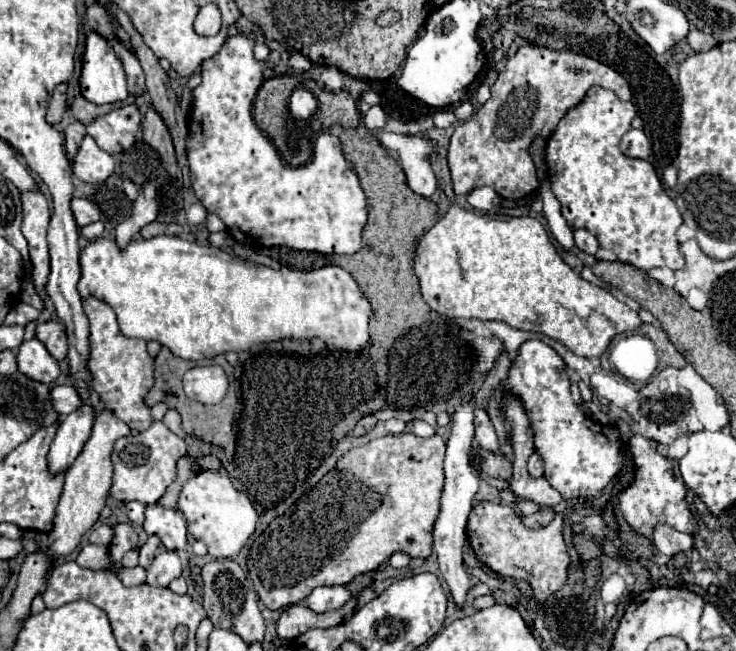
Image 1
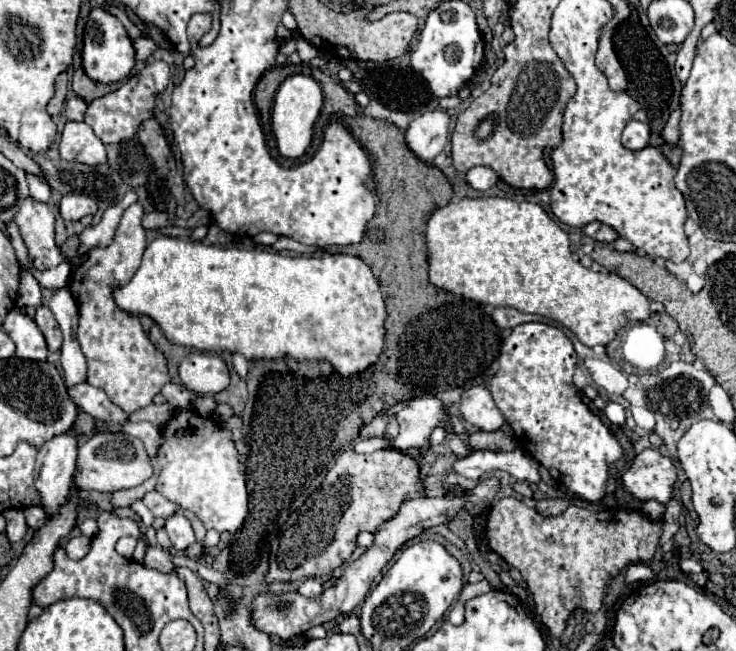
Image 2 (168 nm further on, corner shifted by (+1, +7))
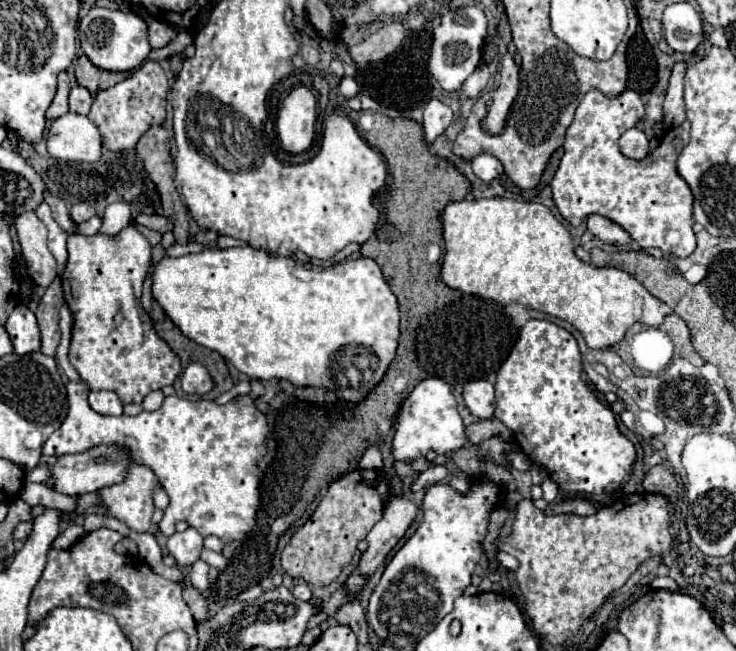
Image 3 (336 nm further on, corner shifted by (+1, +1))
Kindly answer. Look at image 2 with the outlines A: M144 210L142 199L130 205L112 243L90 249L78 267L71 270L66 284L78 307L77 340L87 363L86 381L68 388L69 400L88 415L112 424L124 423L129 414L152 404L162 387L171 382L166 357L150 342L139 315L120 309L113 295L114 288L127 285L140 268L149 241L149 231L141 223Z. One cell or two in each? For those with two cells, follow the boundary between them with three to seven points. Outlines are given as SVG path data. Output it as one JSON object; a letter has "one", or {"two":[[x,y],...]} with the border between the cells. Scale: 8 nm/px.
{"A":{"two":[[86,381],[99,387],[128,414]]}}

